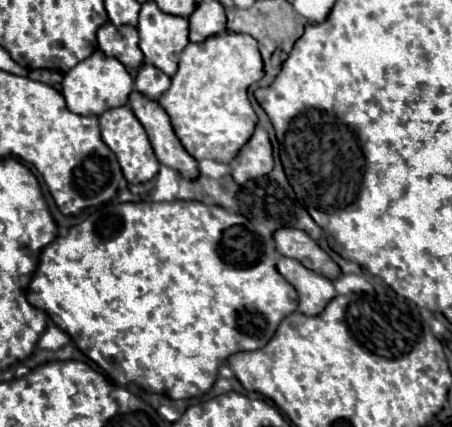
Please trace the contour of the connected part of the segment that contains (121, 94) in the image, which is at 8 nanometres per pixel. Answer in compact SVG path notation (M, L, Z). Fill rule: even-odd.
M95 51L81 63L77 63L71 71L63 75L63 97L67 101L67 109L77 115L101 115L111 107L127 105L127 97L133 91L133 79L127 69L115 61L115 57L107 57L103 51Z

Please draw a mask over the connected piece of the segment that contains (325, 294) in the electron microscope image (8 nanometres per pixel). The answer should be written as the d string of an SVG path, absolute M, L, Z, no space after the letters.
M281 257L277 271L295 287L299 295L299 311L303 315L319 315L325 305L337 295L333 283L327 277L307 269L291 257Z

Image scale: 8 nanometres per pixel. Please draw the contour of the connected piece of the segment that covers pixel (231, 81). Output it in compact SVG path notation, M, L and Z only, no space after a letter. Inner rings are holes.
M223 31L183 49L179 69L171 77L171 87L159 97L159 105L171 117L175 135L193 159L229 163L249 141L257 115L249 103L247 89L261 77L261 55L257 41L249 35Z

